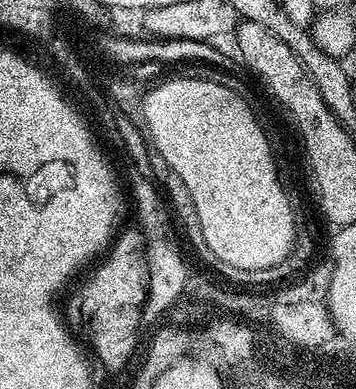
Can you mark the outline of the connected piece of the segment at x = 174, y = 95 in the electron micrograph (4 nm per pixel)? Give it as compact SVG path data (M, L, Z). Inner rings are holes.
M172 76L169 82L160 82L152 91L143 95L143 113L142 122L146 127L147 137L151 145L162 154L163 159L169 164L175 181L184 186L190 194L190 200L193 201L194 211L198 216L198 222L201 224L202 234L205 237L206 244L210 246L210 252L218 260L224 261L228 265L233 265L238 269L268 269L271 266L278 265L291 255L294 245L292 212L294 207L293 200L288 199L288 194L284 191L284 186L280 183L280 174L276 171L276 162L272 144L264 132L261 119L256 119L252 115L252 110L236 95L237 91L230 86L223 86L217 82L212 82L209 78L193 78L191 76Z

